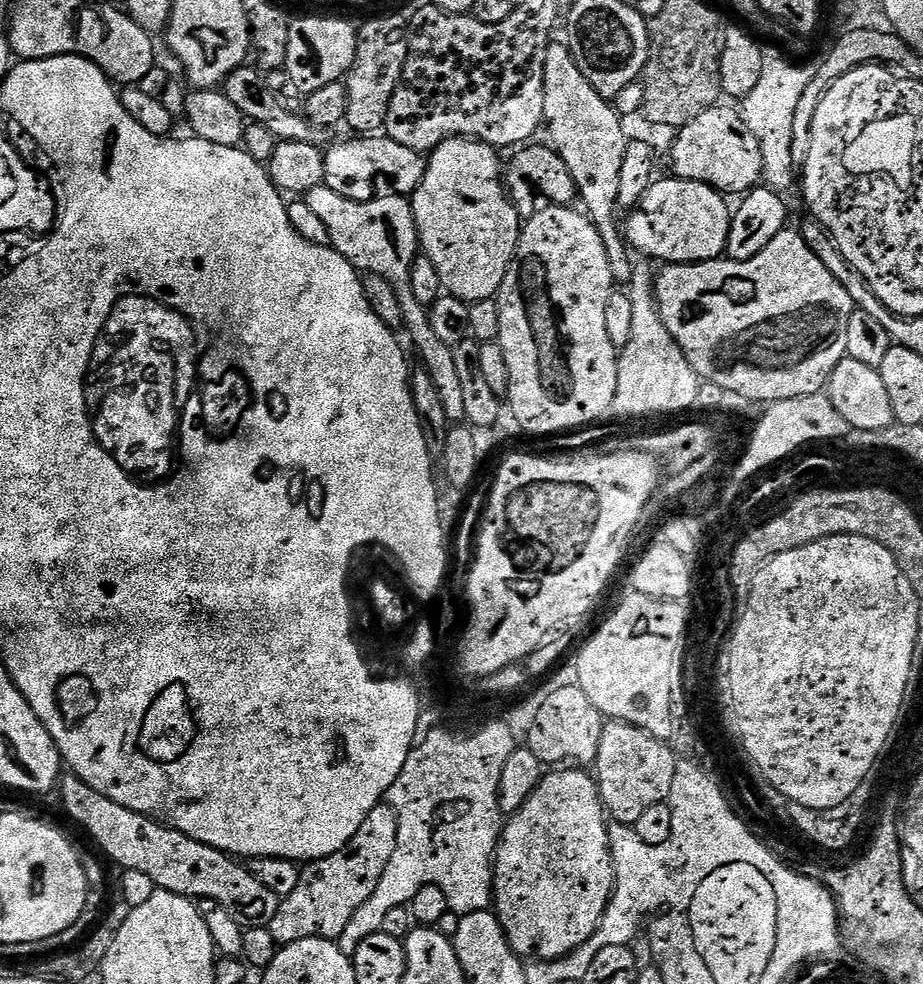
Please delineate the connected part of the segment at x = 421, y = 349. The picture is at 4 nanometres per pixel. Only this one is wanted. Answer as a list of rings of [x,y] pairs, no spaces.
[[[325,184],[306,192],[304,199],[310,210],[325,223],[330,233],[331,247],[336,252],[350,261],[358,272],[378,274],[394,287],[398,302],[402,305],[405,333],[416,343],[419,359],[423,360],[421,363],[439,392],[443,406],[450,406],[452,396],[462,395],[453,352],[435,333],[425,305],[418,302],[410,285],[410,270],[420,252],[411,201],[404,196],[391,196],[374,198],[370,202],[354,202]]]

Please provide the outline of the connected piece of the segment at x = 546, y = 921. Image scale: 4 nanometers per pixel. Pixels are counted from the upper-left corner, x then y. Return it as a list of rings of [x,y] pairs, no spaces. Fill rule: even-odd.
[[[549,771],[547,775],[545,775],[544,779],[540,781],[538,790],[534,790],[534,794],[526,802],[526,806],[522,806],[522,810],[518,810],[518,814],[514,814],[510,817],[507,823],[503,825],[500,833],[500,842],[496,846],[494,871],[492,873],[494,911],[496,917],[500,920],[500,925],[504,928],[504,933],[510,942],[510,946],[514,949],[516,955],[521,958],[531,958],[536,962],[560,960],[564,956],[568,956],[574,950],[578,950],[578,946],[585,944],[598,930],[598,926],[604,917],[606,906],[612,897],[612,891],[616,885],[616,875],[614,874],[614,862],[612,861],[610,838],[608,837],[610,820],[604,811],[604,803],[600,800],[600,791],[598,790],[595,779],[593,779],[589,773],[587,776],[584,772],[587,771]]]

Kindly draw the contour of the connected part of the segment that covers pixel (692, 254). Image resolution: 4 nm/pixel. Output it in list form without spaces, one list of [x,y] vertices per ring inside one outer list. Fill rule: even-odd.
[[[671,178],[672,180],[660,180],[657,179],[655,183],[653,183],[649,193],[644,197],[644,203],[640,205],[639,208],[635,209],[631,213],[632,216],[628,220],[628,228],[626,226],[626,240],[629,245],[633,249],[636,248],[641,252],[644,256],[653,256],[656,260],[664,260],[665,265],[669,264],[701,264],[702,262],[706,262],[707,260],[719,260],[721,257],[727,253],[727,240],[728,235],[731,230],[731,222],[733,218],[733,209],[730,207],[728,209],[728,204],[726,201],[725,193],[719,192],[717,188],[711,188],[708,184],[703,184],[702,182],[698,182],[697,180],[681,180],[679,178]]]

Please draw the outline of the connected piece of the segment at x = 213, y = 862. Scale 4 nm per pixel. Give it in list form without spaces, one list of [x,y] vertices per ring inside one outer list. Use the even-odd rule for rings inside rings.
[[[75,774],[61,779],[59,792],[69,818],[92,835],[93,842],[120,870],[138,870],[141,874],[147,874],[150,882],[154,882],[162,892],[187,896],[196,902],[218,902],[218,906],[226,906],[226,910],[230,910],[234,920],[244,930],[264,928],[274,920],[281,897],[262,886],[245,865],[240,865],[243,863],[228,853],[219,852],[214,846],[206,846],[176,828],[106,798],[106,794],[94,790]]]

